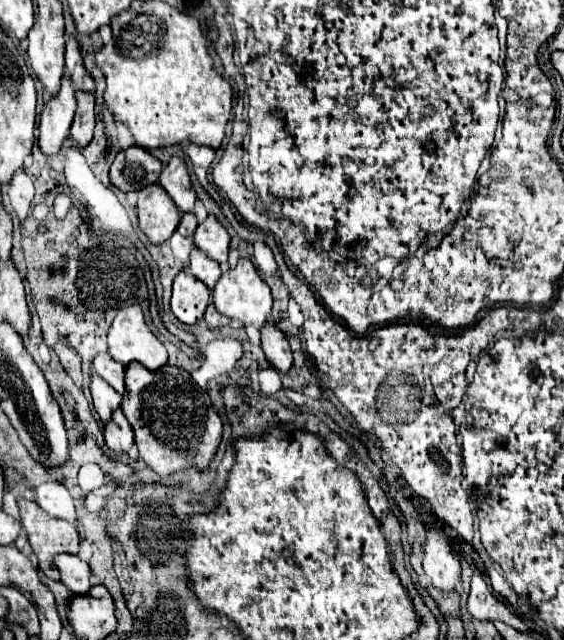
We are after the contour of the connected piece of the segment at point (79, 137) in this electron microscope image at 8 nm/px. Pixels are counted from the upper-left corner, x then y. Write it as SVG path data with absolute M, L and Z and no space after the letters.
M76 93L78 99L78 109L70 127L70 137L76 145L86 147L92 141L92 131L94 131L94 93Z

